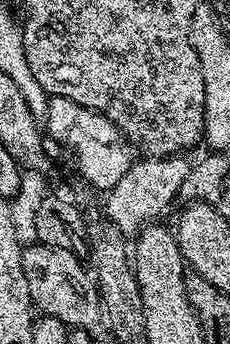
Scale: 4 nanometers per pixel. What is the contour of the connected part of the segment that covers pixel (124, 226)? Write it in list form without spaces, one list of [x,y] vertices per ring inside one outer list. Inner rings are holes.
[[[184,155],[175,156],[152,156],[150,158],[138,159],[115,182],[115,186],[108,189],[105,200],[105,212],[109,223],[118,229],[120,235],[125,238],[136,237],[142,228],[154,223],[158,219],[160,212],[165,212],[169,208],[169,203],[173,199],[181,196],[183,178],[187,178],[191,164],[185,161]]]

